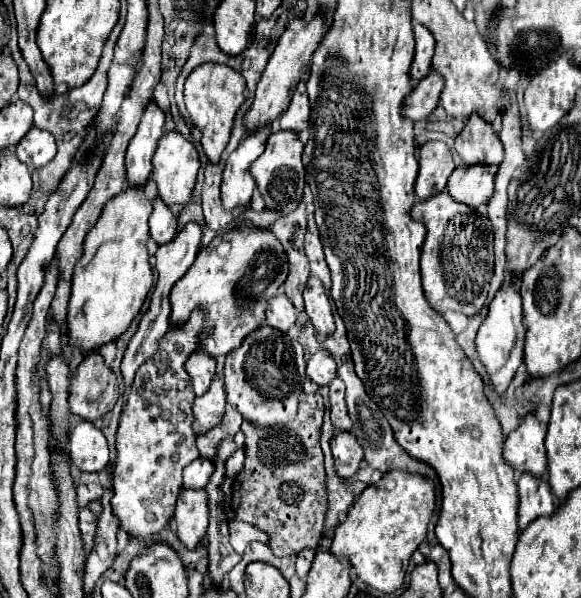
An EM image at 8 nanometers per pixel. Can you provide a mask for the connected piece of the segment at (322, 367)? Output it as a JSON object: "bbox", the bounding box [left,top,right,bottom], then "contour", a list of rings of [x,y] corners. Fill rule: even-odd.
{"bbox":[307,348,337,386],"contour":[[[321,348],[309,358],[307,376],[319,386],[327,386],[333,378],[337,378],[337,362],[333,360],[329,350]]]}

